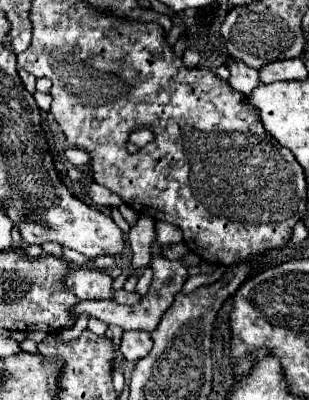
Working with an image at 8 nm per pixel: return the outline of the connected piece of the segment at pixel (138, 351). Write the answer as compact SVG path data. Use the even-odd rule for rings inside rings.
M124 331L120 341L120 351L126 361L140 361L152 349L150 333L146 331Z

